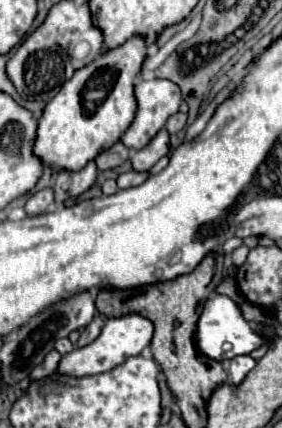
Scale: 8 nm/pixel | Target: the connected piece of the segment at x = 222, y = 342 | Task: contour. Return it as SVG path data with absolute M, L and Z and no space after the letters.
M217 294L215 298L205 302L199 322L197 322L195 338L197 338L199 350L211 360L223 360L223 358L231 360L235 356L245 356L245 354L251 354L253 350L261 348L261 344L263 344L263 338L259 334L255 334L253 326L241 316L241 310L237 308L237 304L231 298L221 296L221 294Z

